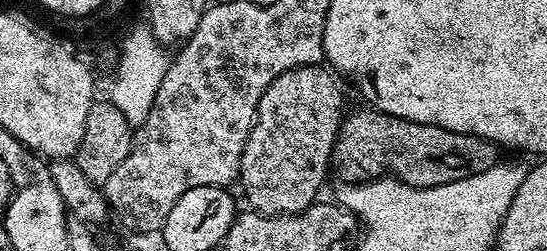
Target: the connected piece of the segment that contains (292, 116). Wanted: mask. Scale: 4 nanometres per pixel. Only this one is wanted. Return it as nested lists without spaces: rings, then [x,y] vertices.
[[[305,65],[277,76],[261,96],[258,114],[244,147],[241,184],[246,184],[249,208],[269,217],[302,213],[319,200],[326,169],[331,168],[338,126],[342,124],[342,95],[331,70]]]

